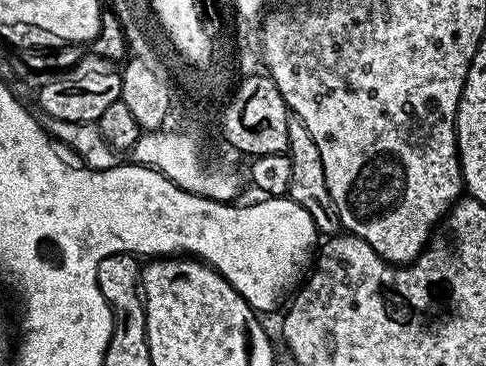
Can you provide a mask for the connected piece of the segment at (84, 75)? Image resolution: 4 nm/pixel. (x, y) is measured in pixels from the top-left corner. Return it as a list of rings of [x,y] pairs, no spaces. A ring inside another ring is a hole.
[[[78,57],[68,72],[50,78],[53,79],[37,94],[37,102],[42,110],[40,113],[45,113],[46,119],[96,123],[108,106],[121,100],[121,70],[118,63],[106,58]]]

